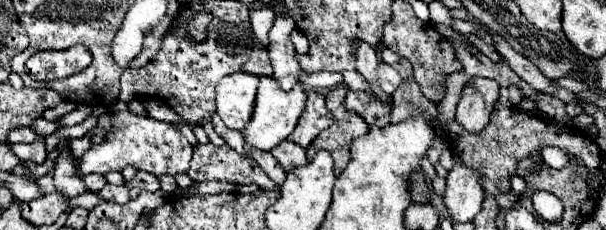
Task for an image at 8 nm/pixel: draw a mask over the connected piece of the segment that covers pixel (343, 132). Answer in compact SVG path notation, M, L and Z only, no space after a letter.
M336 86L326 94L326 106L334 114L334 124L324 130L308 148L308 154L312 156L316 150L324 148L332 154L336 174L342 172L342 168L348 164L350 158L350 142L358 136L364 136L368 132L368 124L358 114L346 110L344 98L348 94L346 86Z

